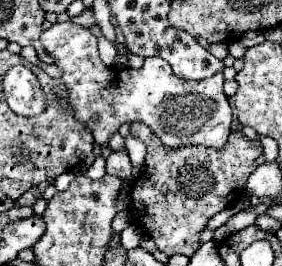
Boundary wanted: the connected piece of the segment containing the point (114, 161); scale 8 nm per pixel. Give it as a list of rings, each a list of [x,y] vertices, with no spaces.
[[[126,150],[110,152],[106,158],[106,172],[120,178],[120,180],[132,180],[132,164]]]

